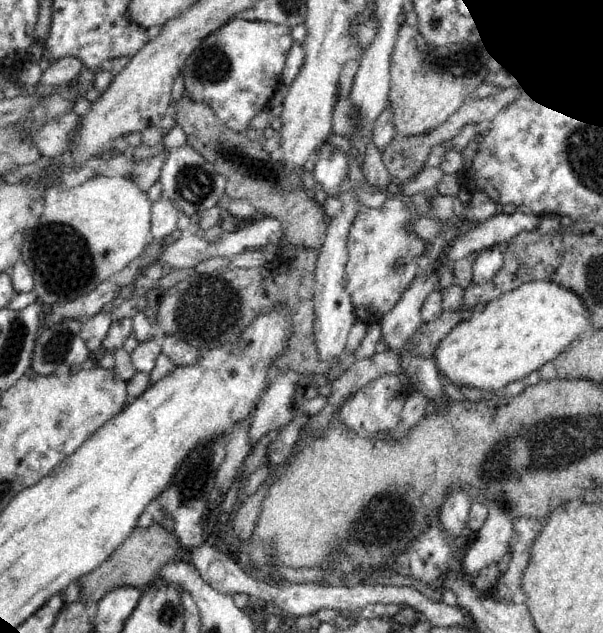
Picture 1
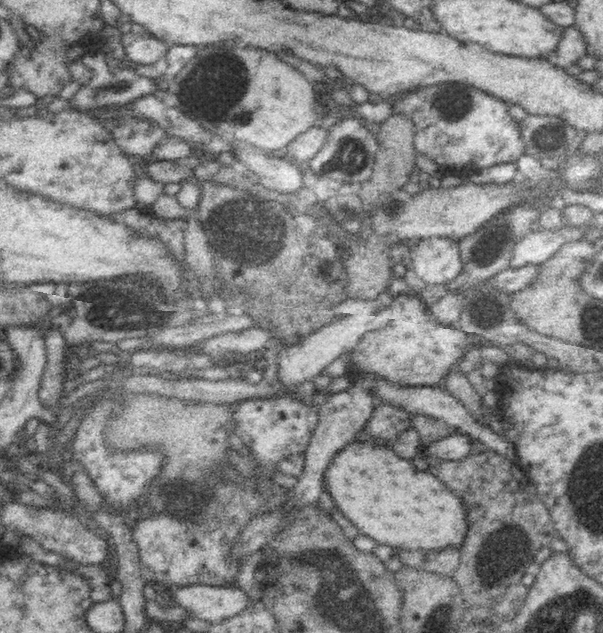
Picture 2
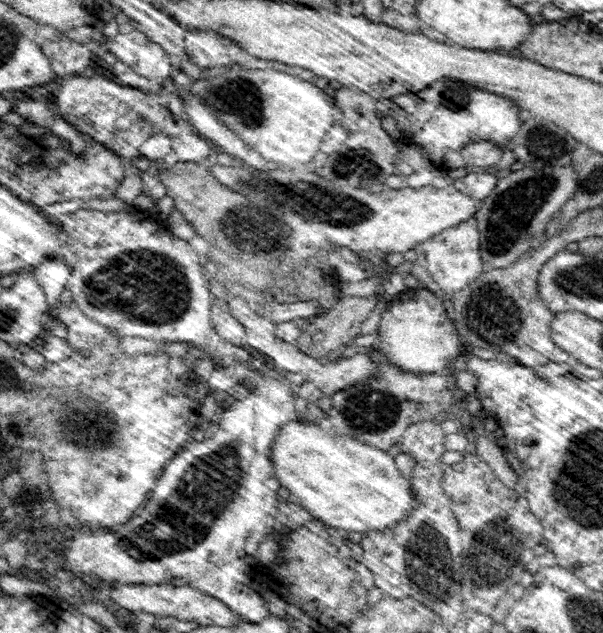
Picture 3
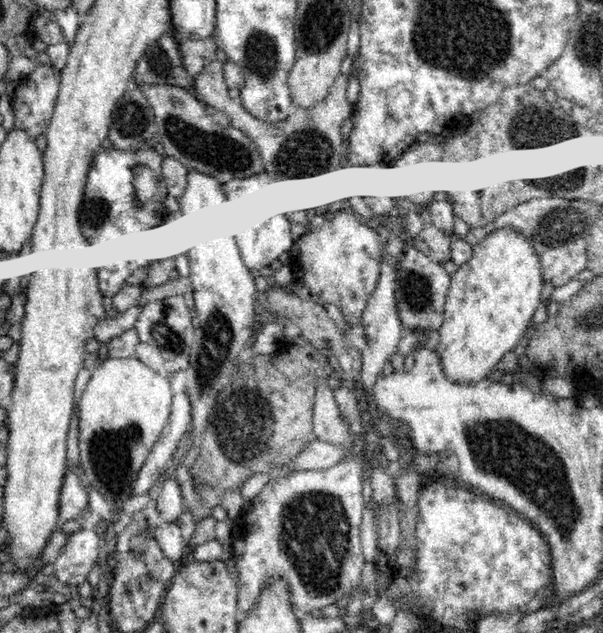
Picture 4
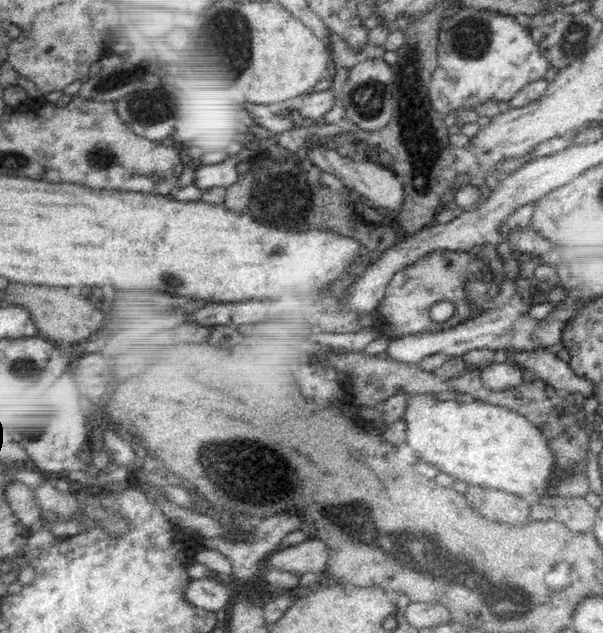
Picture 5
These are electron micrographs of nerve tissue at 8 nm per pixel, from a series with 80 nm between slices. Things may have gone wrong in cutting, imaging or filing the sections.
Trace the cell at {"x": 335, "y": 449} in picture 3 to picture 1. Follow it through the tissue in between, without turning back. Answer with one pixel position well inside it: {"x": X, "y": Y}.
{"x": 517, "y": 333}

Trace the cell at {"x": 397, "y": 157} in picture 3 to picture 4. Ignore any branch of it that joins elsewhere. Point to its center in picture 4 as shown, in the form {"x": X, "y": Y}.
{"x": 111, "y": 326}

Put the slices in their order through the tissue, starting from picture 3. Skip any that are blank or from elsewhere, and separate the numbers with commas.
3, 4, 2, 1, 5

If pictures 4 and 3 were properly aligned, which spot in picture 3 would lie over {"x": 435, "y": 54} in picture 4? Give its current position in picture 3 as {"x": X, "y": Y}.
{"x": 580, "y": 453}

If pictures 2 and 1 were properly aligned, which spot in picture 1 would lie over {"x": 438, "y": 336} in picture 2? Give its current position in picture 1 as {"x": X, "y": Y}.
{"x": 385, "y": 218}

